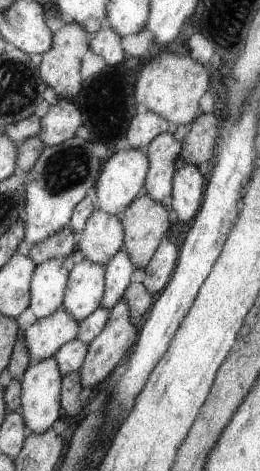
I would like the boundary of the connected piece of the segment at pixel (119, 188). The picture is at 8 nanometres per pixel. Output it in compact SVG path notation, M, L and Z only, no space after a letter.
M126 149L115 152L103 163L96 186L100 209L115 216L121 216L133 201L145 191L145 181L149 175L149 155L145 149Z

